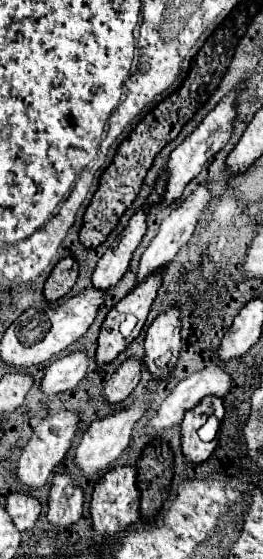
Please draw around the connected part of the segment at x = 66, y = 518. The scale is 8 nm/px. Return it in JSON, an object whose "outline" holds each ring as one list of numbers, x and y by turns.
{"outline":[[55,472,53,486,47,500,47,518,55,526,71,526,81,518,83,510,83,490,75,486,73,478,67,472]]}

